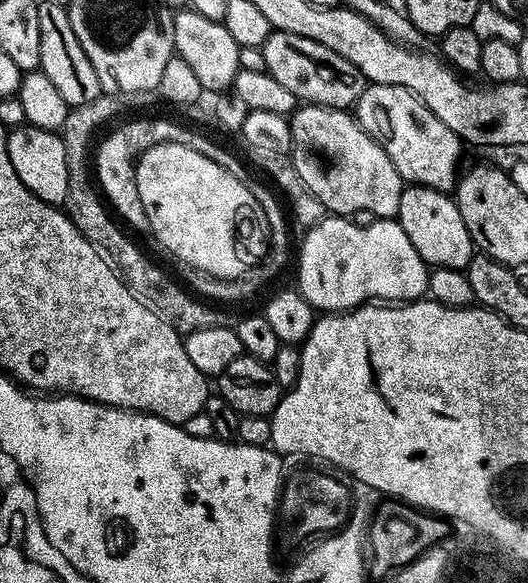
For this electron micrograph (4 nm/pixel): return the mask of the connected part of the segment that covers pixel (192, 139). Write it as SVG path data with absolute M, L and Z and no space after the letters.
M130 121L127 125L121 125L114 127L119 127L119 129L111 128L109 130L111 133L103 141L101 138L97 142L96 152L92 157L92 169L96 174L96 184L103 198L108 202L109 208L123 222L126 220L127 226L131 230L142 225L142 217L138 217L138 200L140 197L134 197L134 186L136 185L134 167L138 163L138 158L149 145L180 143L184 147L192 147L196 151L208 155L216 163L223 165L229 173L236 175L241 181L249 182L251 180L249 171L224 146L217 145L212 138L205 137L204 134L197 133L194 129L185 129L184 126L177 125L174 121Z

